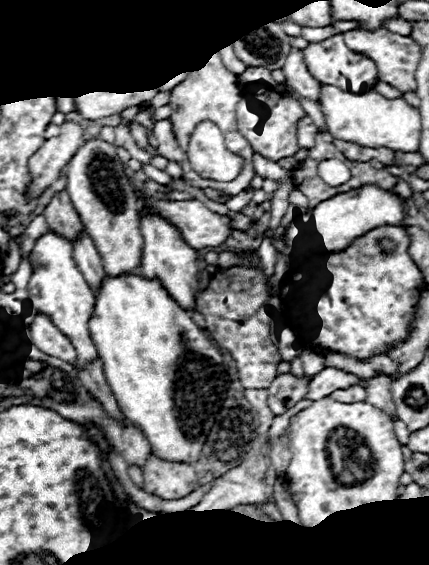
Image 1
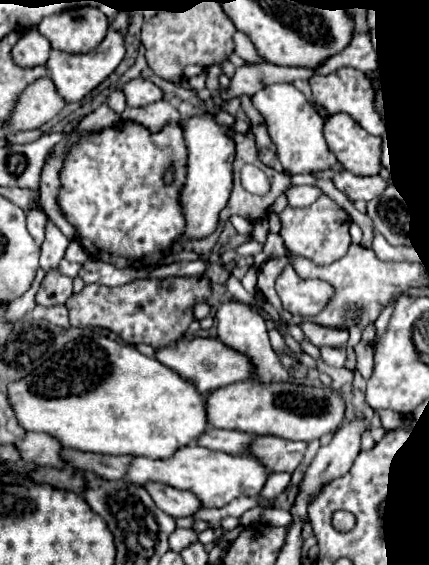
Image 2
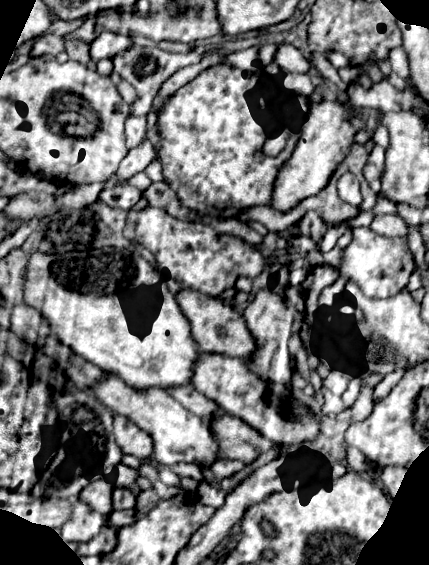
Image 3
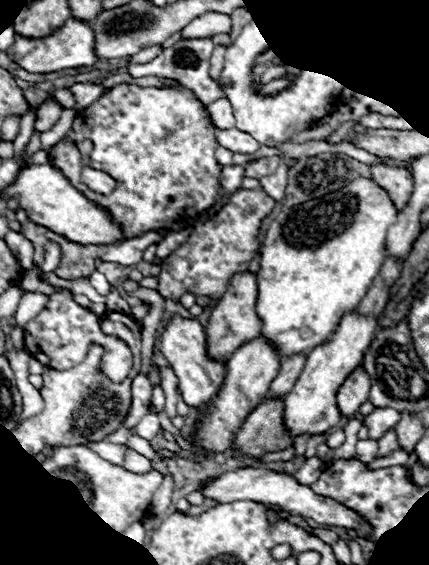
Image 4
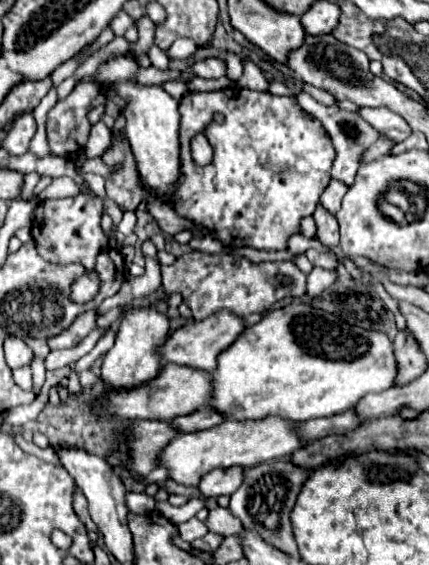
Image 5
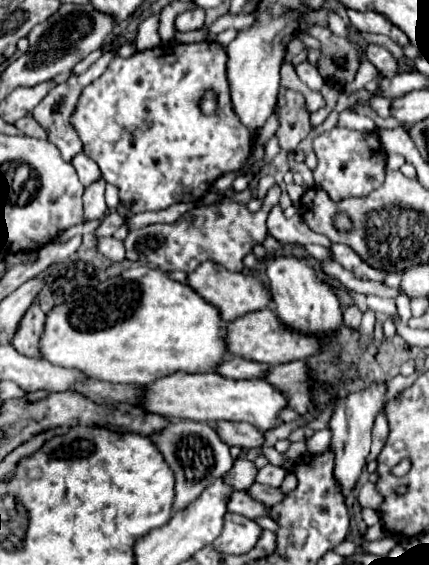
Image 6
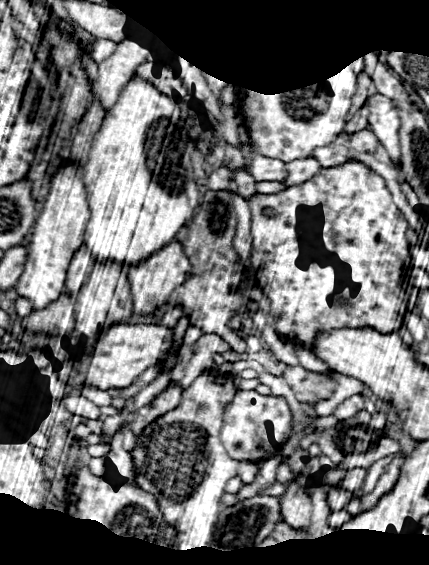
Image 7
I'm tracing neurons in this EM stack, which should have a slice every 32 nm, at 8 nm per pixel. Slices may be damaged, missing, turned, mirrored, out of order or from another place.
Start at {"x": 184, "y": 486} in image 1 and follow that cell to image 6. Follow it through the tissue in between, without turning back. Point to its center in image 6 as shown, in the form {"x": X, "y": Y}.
{"x": 28, "y": 335}

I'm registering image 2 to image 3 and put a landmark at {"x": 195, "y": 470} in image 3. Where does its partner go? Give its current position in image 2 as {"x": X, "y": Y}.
{"x": 248, "y": 501}

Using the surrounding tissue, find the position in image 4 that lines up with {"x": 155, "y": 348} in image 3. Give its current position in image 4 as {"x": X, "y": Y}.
{"x": 295, "y": 316}

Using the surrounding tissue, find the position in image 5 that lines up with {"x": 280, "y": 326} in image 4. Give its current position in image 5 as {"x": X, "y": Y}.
{"x": 222, "y": 382}

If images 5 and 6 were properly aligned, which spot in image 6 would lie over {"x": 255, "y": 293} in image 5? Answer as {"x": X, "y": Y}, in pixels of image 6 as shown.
{"x": 175, "y": 251}

